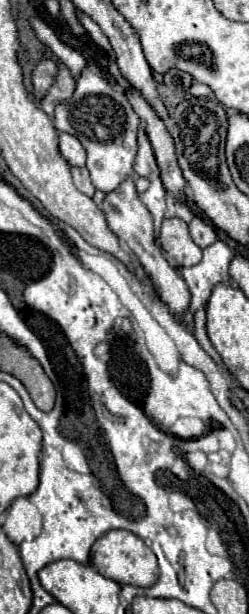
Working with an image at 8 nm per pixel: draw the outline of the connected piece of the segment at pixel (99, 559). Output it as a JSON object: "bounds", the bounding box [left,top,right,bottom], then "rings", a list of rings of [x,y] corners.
{"bounds":[90,530,158,588],"rings":[[[110,530],[100,540],[96,540],[96,544],[92,546],[90,566],[98,574],[108,576],[110,580],[116,580],[118,584],[148,588],[158,580],[158,562],[156,562],[154,552],[142,542],[142,538],[138,538],[136,534],[128,530]]]}

